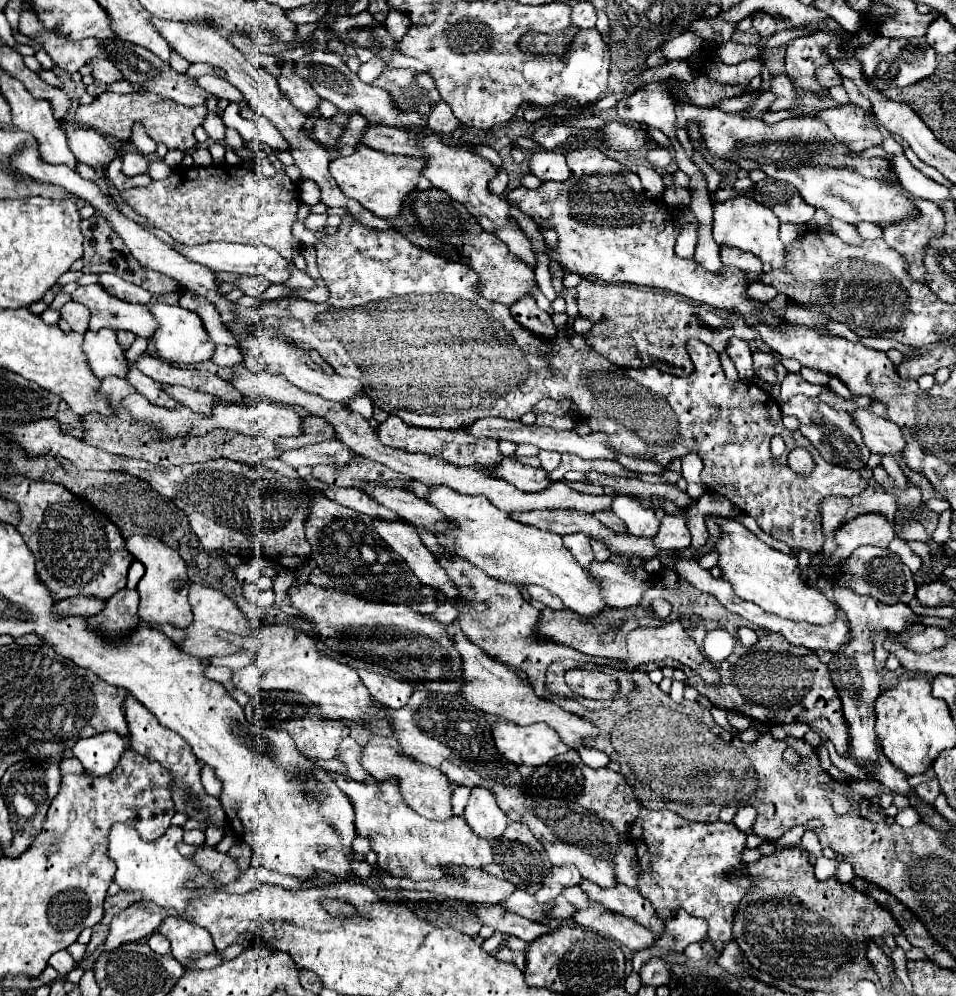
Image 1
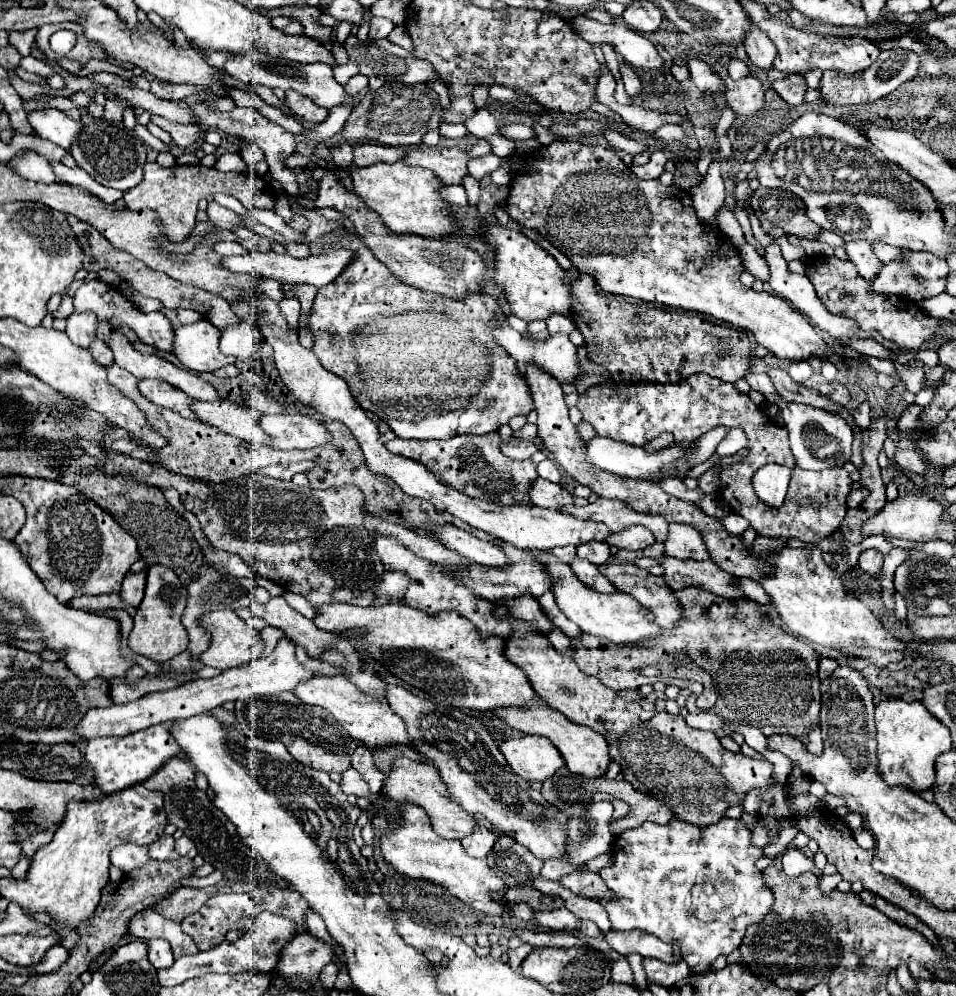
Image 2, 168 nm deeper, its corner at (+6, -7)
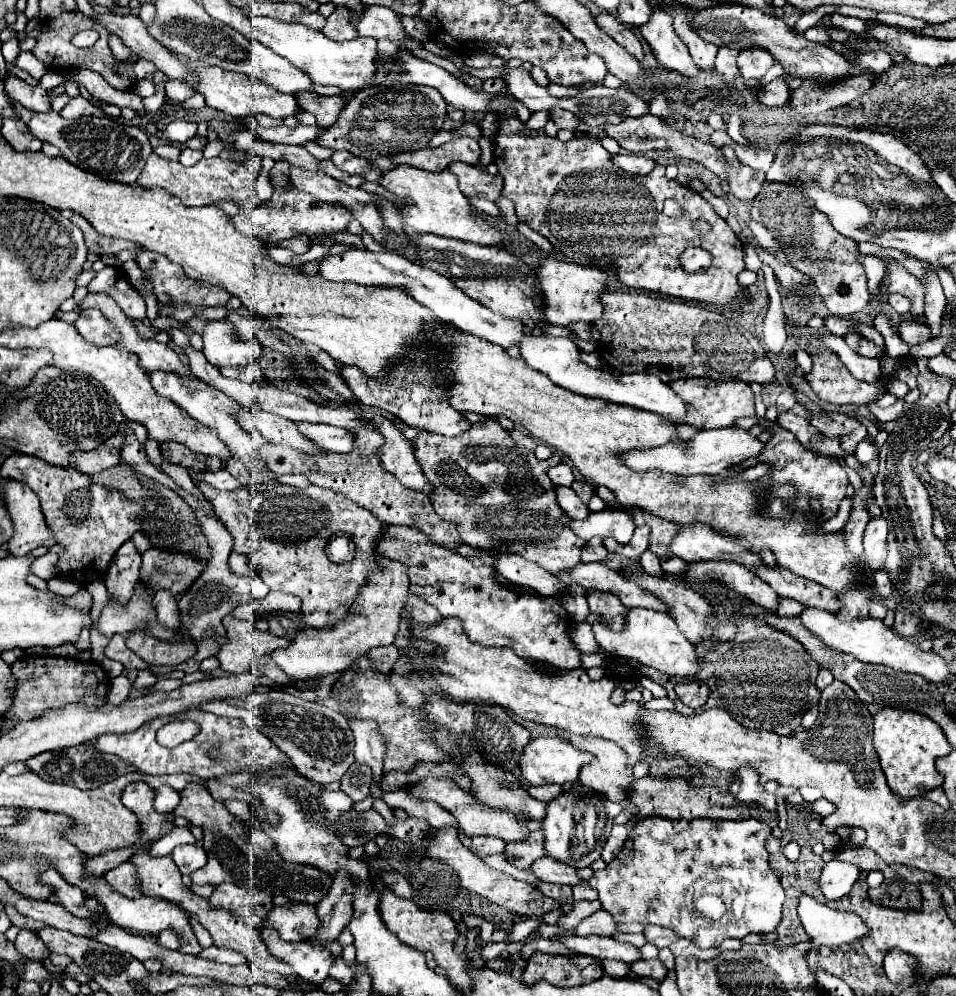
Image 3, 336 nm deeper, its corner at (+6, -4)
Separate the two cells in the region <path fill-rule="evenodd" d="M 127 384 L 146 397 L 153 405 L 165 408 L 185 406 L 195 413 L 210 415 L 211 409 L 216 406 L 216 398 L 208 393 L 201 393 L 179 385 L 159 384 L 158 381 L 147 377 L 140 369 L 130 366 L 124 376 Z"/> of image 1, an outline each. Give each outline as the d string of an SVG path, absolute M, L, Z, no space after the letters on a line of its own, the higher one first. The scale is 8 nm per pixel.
M130 366L124 379L126 379L127 384L135 389L136 393L145 396L147 400L157 407L177 408L177 406L180 406L180 403L175 402L172 397L169 397L169 395L161 389L158 381L150 379L150 377L147 377L147 375L137 367Z
M160 384L161 389L172 397L180 406L185 406L195 413L210 415L211 409L216 406L216 398L208 393L201 393L179 385Z

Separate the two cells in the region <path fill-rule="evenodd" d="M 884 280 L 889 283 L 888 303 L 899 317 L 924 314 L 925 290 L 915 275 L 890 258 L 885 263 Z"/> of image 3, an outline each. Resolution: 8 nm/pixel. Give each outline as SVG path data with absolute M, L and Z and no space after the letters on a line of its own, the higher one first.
M895 259L886 260L884 265L885 277L883 278L889 283L889 292L908 297L912 303L910 315L922 316L924 314L925 290L920 280Z
M888 293L888 303L891 305L895 314L899 317L908 317L910 316L910 311L912 309L912 303L909 298L904 297L898 293Z

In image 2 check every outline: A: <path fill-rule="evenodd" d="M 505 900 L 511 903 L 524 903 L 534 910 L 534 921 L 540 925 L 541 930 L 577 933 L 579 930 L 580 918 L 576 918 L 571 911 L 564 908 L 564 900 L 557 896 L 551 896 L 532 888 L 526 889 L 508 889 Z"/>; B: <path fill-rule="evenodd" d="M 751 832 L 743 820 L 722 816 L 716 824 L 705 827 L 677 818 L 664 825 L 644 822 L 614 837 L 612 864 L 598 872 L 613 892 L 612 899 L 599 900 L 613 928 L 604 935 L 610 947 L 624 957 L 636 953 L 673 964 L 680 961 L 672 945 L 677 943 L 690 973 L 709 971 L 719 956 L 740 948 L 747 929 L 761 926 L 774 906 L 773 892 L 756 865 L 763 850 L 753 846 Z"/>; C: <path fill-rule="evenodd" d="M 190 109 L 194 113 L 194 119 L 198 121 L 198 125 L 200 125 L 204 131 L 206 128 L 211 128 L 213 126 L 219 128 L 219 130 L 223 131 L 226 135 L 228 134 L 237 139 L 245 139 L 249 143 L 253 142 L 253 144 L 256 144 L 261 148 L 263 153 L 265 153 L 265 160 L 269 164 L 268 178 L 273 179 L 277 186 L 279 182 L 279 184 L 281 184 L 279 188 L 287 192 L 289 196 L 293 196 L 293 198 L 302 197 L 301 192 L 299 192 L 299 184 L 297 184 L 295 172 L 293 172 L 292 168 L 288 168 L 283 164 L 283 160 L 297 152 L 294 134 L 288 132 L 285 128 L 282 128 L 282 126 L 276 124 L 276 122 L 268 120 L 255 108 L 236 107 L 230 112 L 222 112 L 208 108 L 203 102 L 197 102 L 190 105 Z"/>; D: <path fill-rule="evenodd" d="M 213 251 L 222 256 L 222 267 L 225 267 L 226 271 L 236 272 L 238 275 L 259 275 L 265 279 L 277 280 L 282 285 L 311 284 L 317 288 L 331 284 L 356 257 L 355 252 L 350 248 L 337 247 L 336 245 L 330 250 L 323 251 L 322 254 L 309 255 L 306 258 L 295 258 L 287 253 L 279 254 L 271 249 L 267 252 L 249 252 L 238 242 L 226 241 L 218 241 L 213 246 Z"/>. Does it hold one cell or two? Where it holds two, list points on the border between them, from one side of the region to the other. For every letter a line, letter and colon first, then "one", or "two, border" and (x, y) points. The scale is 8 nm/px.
A: two, border (563, 908), (539, 910), (534, 913)
B: two, border (613, 930), (637, 928), (647, 931), (671, 944)
C: one
D: two, border (250, 252), (244, 255), (231, 254), (222, 257)

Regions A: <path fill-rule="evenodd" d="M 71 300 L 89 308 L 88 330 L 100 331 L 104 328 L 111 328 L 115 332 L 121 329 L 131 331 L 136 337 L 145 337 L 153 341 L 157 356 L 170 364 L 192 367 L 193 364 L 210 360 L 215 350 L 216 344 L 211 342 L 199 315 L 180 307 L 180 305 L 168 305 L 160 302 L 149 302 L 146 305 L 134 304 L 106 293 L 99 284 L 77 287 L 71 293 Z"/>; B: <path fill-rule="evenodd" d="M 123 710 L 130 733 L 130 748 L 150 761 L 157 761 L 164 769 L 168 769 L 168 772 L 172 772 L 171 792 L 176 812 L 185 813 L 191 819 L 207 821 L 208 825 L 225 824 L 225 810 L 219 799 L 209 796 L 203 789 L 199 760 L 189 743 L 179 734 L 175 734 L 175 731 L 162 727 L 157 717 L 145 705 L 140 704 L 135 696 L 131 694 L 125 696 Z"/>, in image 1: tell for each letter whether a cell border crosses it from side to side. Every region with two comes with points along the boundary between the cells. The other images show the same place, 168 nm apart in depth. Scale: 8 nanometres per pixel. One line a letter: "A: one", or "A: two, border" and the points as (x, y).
A: two, border (148, 304), (148, 310), (157, 321), (156, 328), (150, 339)
B: one

